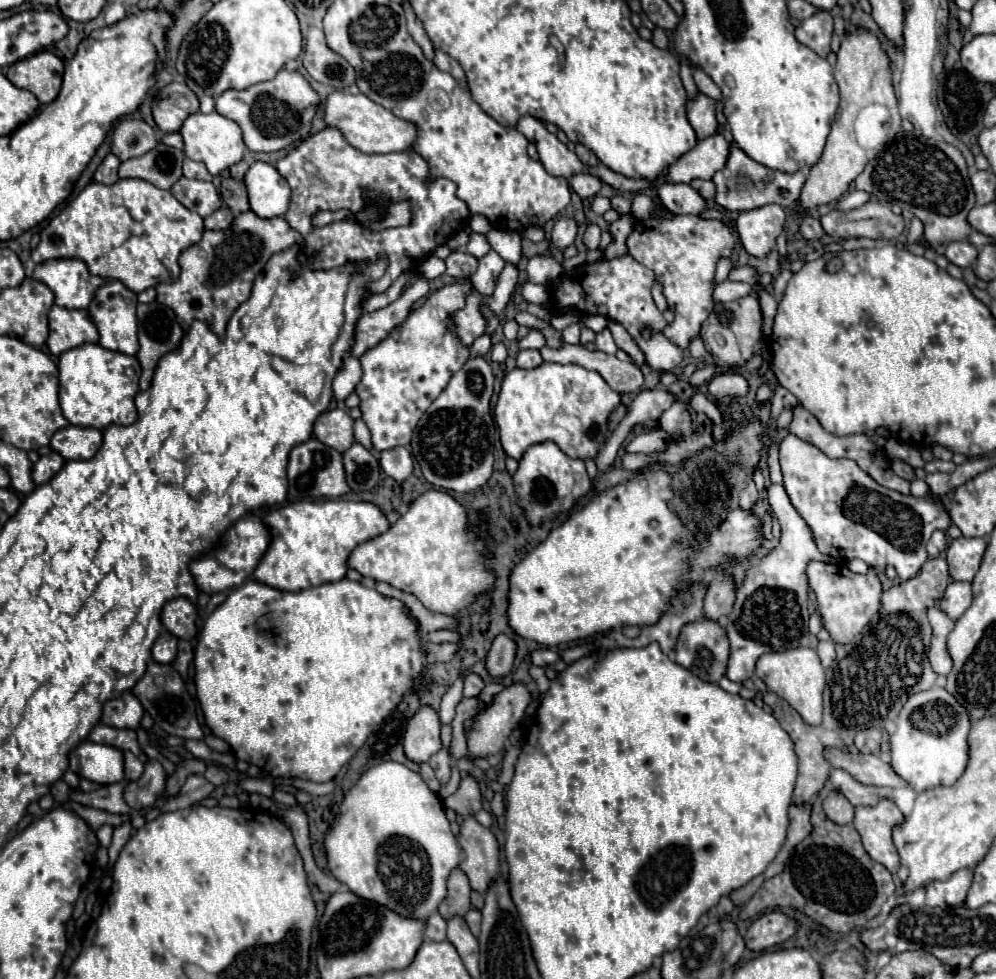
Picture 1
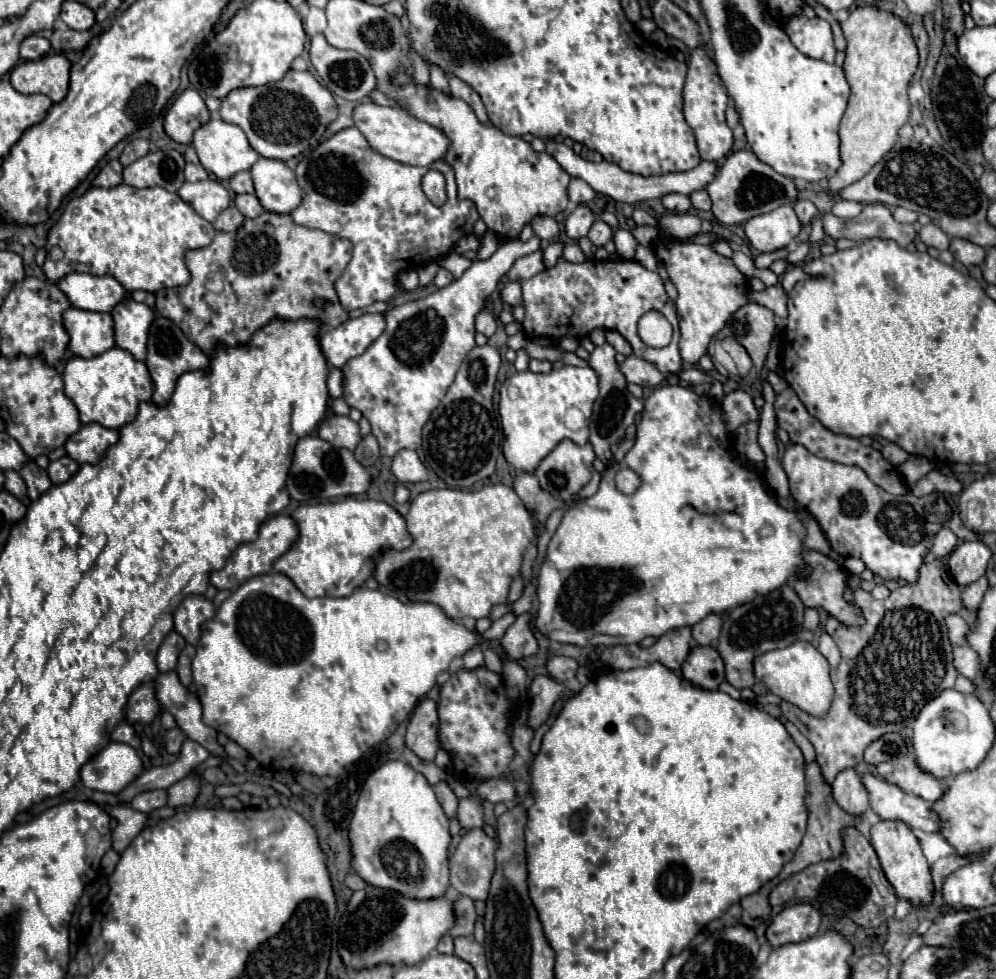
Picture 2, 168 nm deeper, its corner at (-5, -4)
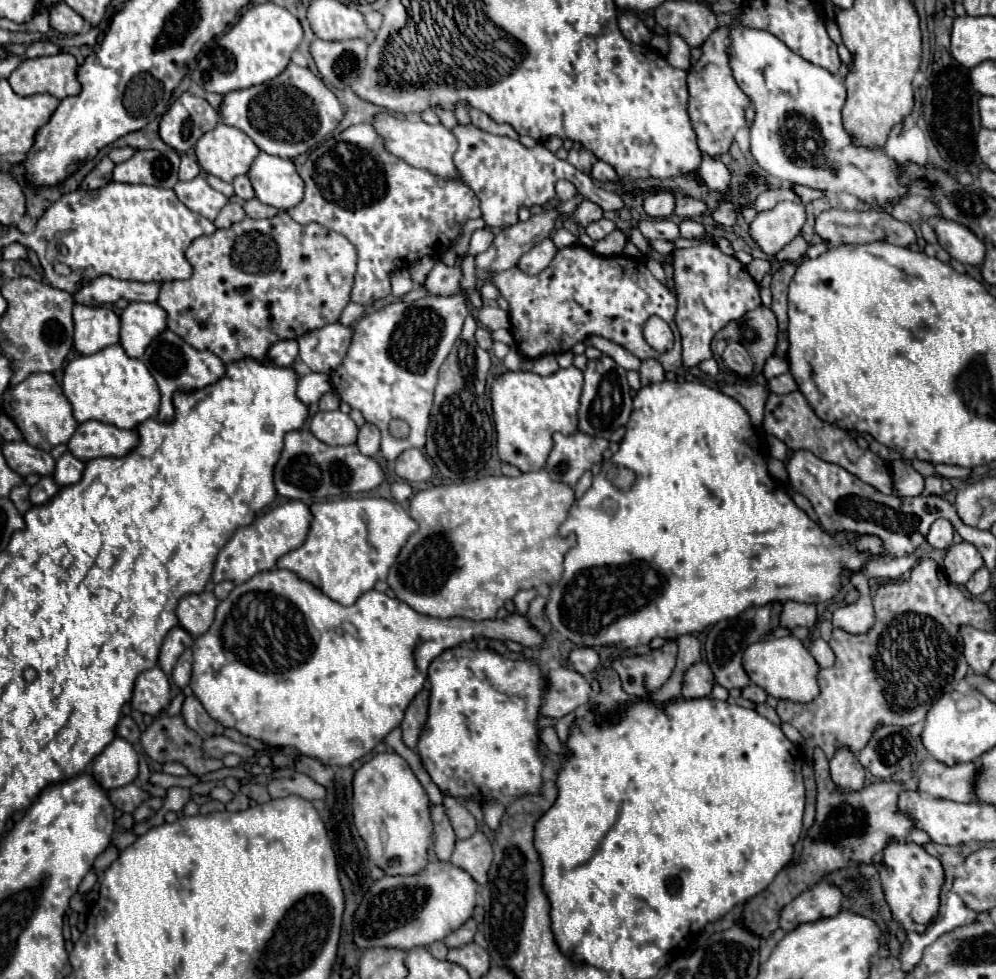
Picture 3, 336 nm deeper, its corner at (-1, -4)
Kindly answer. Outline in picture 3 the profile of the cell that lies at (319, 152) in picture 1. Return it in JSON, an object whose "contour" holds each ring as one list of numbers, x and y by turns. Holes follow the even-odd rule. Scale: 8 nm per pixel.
{"contour":[[369,123,351,125,337,137,327,139,323,145,311,151,307,161,297,171,305,183,305,197,287,213,301,225,319,223,331,231,337,231,355,245,357,273,351,289,351,301,361,305,367,305,373,299,385,299,389,295,389,275,395,269,409,267,425,255,441,255,453,245,455,237,469,219,481,217,479,201,465,183,457,179,441,179,439,175,411,167,399,157,391,155]]}

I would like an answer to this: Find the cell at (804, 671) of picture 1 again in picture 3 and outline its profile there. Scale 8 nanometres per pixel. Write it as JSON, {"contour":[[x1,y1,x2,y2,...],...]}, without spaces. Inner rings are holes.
{"contour":[[789,635,781,639,767,639,753,643,743,653,743,667,749,675,749,679,767,691,767,695,773,695,775,699,787,699,793,703,809,703,817,697,817,671,819,665,811,657,811,653,805,649,805,645]]}

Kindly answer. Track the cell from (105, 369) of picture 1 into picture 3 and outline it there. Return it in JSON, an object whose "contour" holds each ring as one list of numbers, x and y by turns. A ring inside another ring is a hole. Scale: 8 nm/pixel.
{"contour":[[121,345,105,347,95,355,81,355,65,367,63,393,73,407,73,417,83,421,101,421,119,429,133,429,145,419,157,417,159,389,141,359,125,355]]}

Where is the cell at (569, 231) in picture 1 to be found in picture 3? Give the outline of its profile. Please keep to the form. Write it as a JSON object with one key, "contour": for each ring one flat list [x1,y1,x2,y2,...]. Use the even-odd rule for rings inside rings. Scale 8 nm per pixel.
{"contour":[[583,201,577,205,577,211,573,211,571,219,581,225,581,227,587,227,591,221,597,221,603,217,603,209,591,201]]}

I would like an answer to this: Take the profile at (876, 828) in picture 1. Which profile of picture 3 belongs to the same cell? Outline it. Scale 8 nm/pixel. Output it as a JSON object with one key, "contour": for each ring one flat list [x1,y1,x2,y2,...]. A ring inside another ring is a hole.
{"contour":[[891,839,883,849,883,865,881,873,881,887,885,899,893,911,893,917,907,931,919,931,929,925,937,911,939,911,939,891,943,885,943,867,937,857,931,857,921,845,917,843,901,843]]}

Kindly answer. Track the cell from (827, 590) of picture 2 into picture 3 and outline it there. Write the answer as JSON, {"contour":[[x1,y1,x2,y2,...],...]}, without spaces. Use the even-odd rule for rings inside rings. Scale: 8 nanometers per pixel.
{"contour":[[787,601,783,605,783,613,781,613,781,625,783,627,797,627,797,625,805,625,805,627,813,627,815,625,815,605,813,603,797,603,797,601]]}

